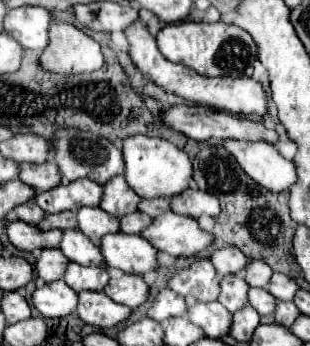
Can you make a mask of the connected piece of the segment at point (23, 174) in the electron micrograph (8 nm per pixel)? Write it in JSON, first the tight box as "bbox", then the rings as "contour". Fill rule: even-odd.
{"bbox":[19,162,61,190],"contour":[[[43,162],[43,164],[19,164],[19,180],[23,180],[27,186],[39,190],[51,190],[61,184],[59,180],[59,170],[55,168],[53,162]]]}

